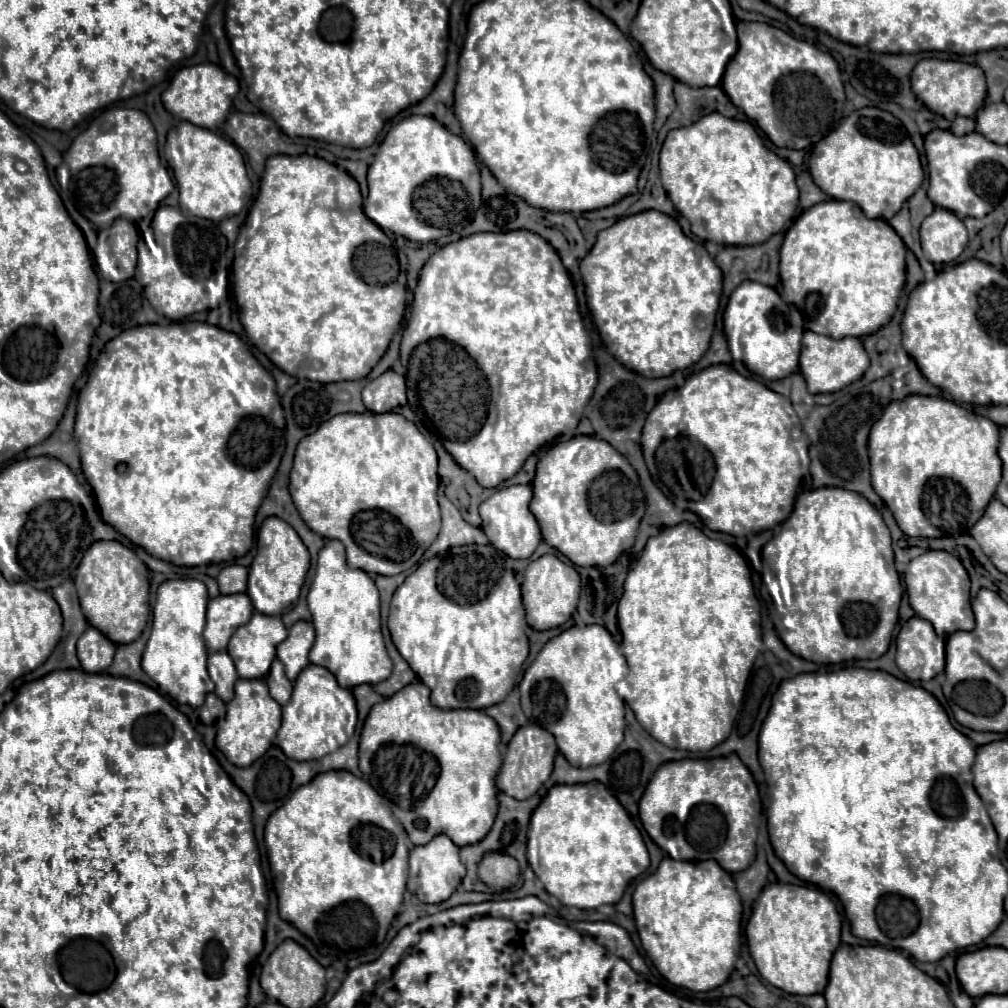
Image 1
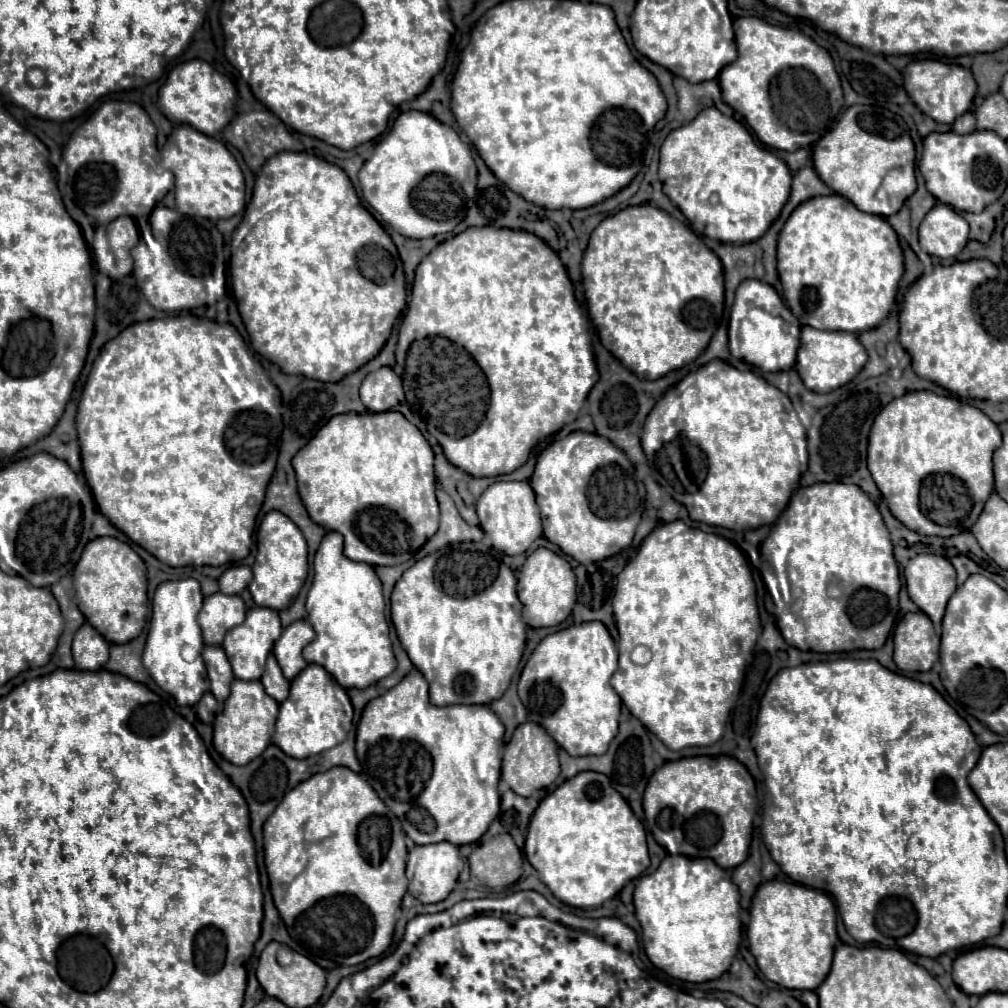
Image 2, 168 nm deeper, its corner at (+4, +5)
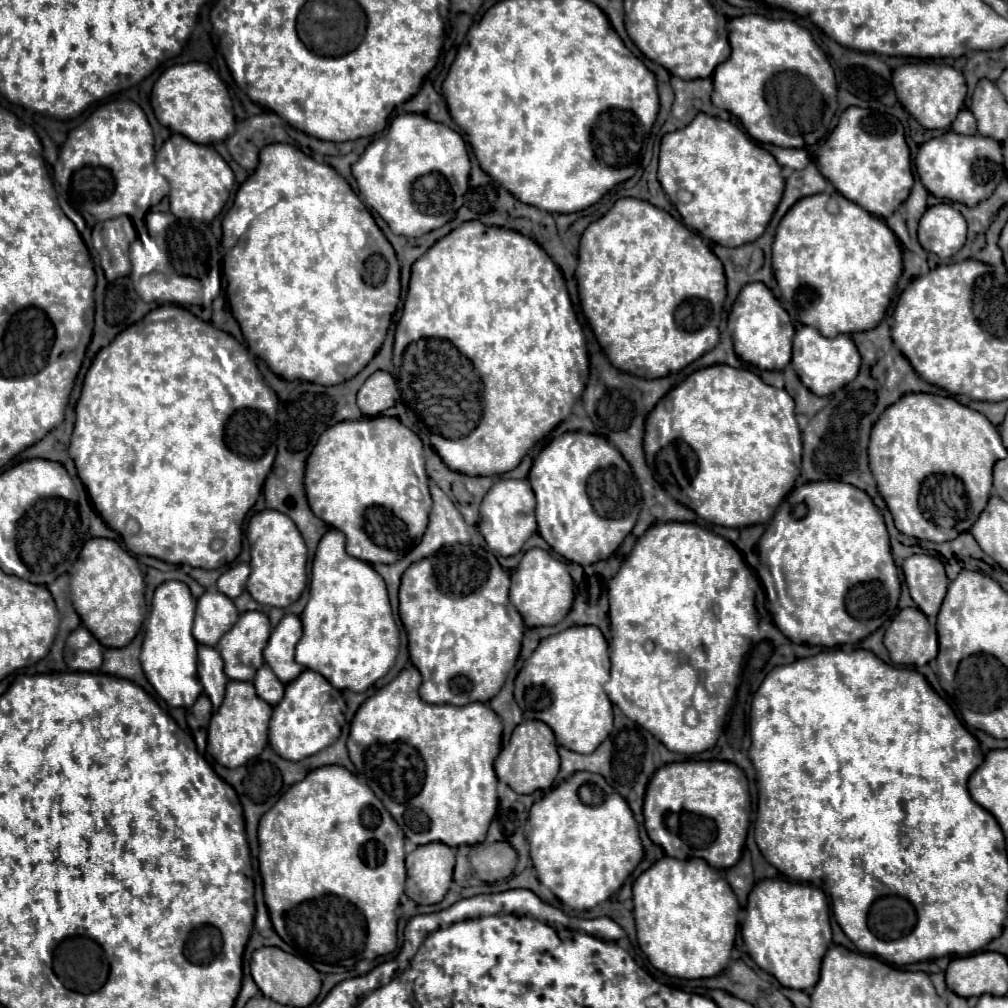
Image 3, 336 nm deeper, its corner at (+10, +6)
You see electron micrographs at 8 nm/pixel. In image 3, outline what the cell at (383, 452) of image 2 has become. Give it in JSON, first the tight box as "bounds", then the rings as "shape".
{"bounds":[304,416,432,564],"shape":[[[364,416],[360,420],[338,422],[324,430],[308,456],[304,488],[312,512],[326,524],[342,530],[346,534],[348,554],[368,564],[394,564],[402,560],[420,542],[428,526],[432,498],[424,470],[424,446],[422,440],[398,418]]]}

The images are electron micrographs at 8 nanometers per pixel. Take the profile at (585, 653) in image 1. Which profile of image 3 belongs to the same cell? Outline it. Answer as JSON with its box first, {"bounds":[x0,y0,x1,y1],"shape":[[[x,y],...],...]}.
{"bounds":[514,626,614,754],"shape":[[[572,626],[554,636],[540,640],[538,648],[530,654],[524,668],[514,680],[514,700],[524,712],[526,720],[542,720],[556,734],[558,746],[580,754],[592,754],[600,742],[609,736],[614,727],[612,702],[604,692],[604,684],[610,678],[610,658],[608,644],[596,626]]]}

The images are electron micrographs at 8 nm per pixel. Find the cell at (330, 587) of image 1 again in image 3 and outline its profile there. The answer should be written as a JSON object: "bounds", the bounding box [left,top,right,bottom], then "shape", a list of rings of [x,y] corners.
{"bounds":[296,528,400,692],"shape":[[[334,528],[318,544],[310,600],[300,614],[304,636],[296,644],[296,662],[324,674],[338,690],[364,692],[394,666],[400,638],[382,576],[368,562],[348,556],[344,544],[344,534]]]}

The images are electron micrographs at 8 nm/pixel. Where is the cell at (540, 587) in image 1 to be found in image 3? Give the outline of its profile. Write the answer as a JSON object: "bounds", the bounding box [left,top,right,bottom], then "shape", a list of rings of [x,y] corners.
{"bounds":[510,548,574,626],"shape":[[[530,548],[518,568],[512,572],[510,586],[510,602],[516,606],[526,626],[554,626],[558,624],[570,610],[574,600],[574,582],[568,574],[564,562],[556,560],[542,548]]]}

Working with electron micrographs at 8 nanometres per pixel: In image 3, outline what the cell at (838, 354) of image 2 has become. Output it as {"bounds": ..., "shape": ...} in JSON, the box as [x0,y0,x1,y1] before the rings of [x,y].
{"bounds":[792,326,860,396],"shape":[[[800,326],[794,336],[792,366],[800,376],[802,384],[810,392],[814,392],[816,396],[828,396],[856,378],[860,368],[860,352],[848,334],[838,334],[836,338],[824,338],[816,328]]]}

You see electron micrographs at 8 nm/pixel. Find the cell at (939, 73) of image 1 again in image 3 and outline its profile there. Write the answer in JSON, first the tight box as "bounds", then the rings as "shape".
{"bounds":[892,64,966,130],"shape":[[[904,64],[894,70],[892,86],[896,90],[896,98],[902,106],[928,130],[934,128],[948,128],[956,114],[960,112],[966,96],[966,80],[962,72],[954,70],[952,66],[940,64]]]}

